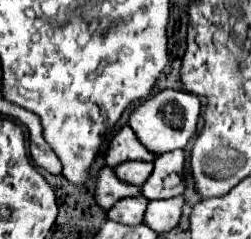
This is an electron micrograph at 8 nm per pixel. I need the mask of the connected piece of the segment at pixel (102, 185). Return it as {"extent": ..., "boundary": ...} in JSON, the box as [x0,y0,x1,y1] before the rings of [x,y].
{"extent":[95,167,141,209],"boundary":[[[103,167],[97,175],[97,183],[95,183],[95,203],[101,209],[109,209],[113,207],[113,203],[117,203],[123,197],[129,195],[141,195],[139,187],[129,187],[127,183],[121,183],[117,179],[117,175],[113,175],[111,167]]]}

